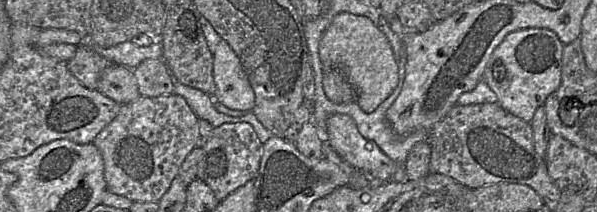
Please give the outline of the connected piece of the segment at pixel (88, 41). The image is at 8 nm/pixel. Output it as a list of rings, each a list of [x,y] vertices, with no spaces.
[[[85,35],[79,45],[90,48],[113,64],[130,69],[135,69],[146,59],[162,58],[162,45],[157,38],[150,46],[137,46],[130,40],[111,47],[101,47],[89,35]]]

